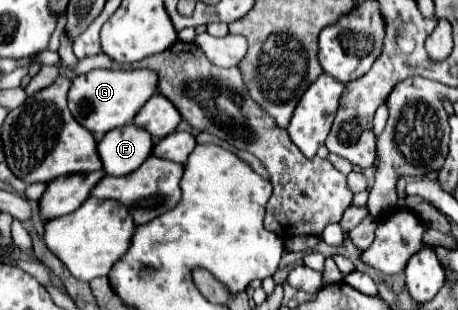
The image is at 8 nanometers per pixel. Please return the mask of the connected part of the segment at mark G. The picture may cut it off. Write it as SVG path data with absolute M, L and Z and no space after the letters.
M94 69L90 73L72 79L72 87L68 93L68 107L74 119L100 139L108 131L132 123L134 115L156 93L158 93L158 73L154 73L152 69L130 69L130 71Z

